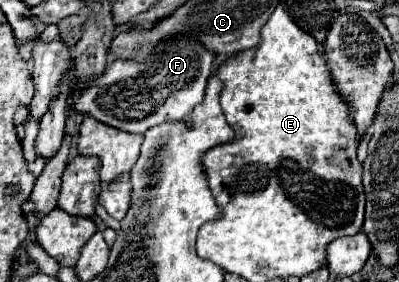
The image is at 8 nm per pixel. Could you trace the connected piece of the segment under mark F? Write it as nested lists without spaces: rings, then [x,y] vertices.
[[[185,38],[165,40],[165,44],[159,44],[155,50],[155,56],[145,62],[109,60],[105,72],[83,90],[75,110],[87,112],[119,130],[145,134],[165,120],[183,120],[197,104],[201,104],[213,60],[209,50]]]

